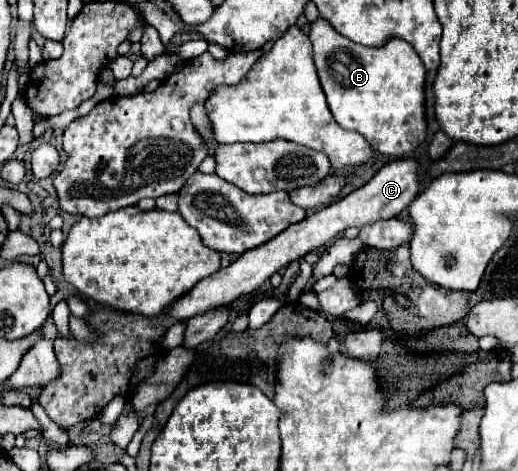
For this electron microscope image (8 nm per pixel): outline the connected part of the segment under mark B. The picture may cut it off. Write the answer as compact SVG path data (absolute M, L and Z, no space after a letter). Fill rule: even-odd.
M323 17L311 23L309 39L329 109L343 129L361 133L377 153L389 157L405 157L425 141L425 67L409 43L391 37L381 47L357 45L339 35Z

